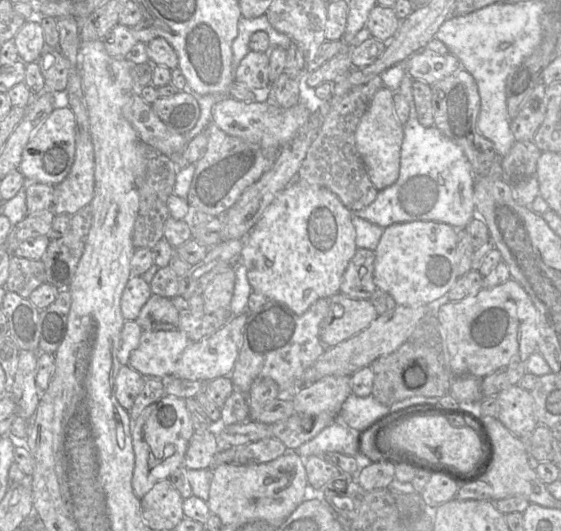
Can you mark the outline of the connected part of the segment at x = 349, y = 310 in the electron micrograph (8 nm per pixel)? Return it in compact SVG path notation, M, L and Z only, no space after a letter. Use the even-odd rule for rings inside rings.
M339 292L329 298L320 340L326 348L334 347L366 329L378 316L369 300L352 299Z

